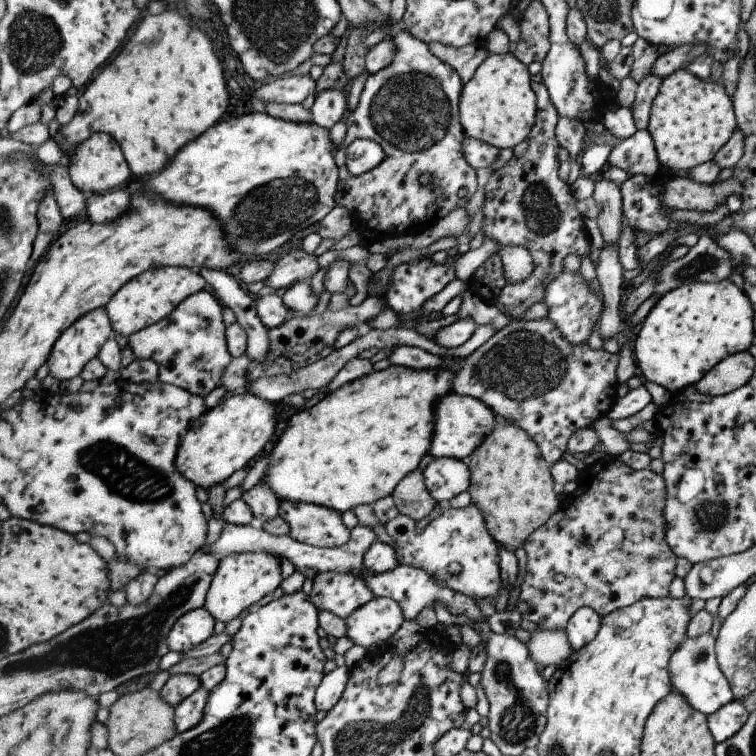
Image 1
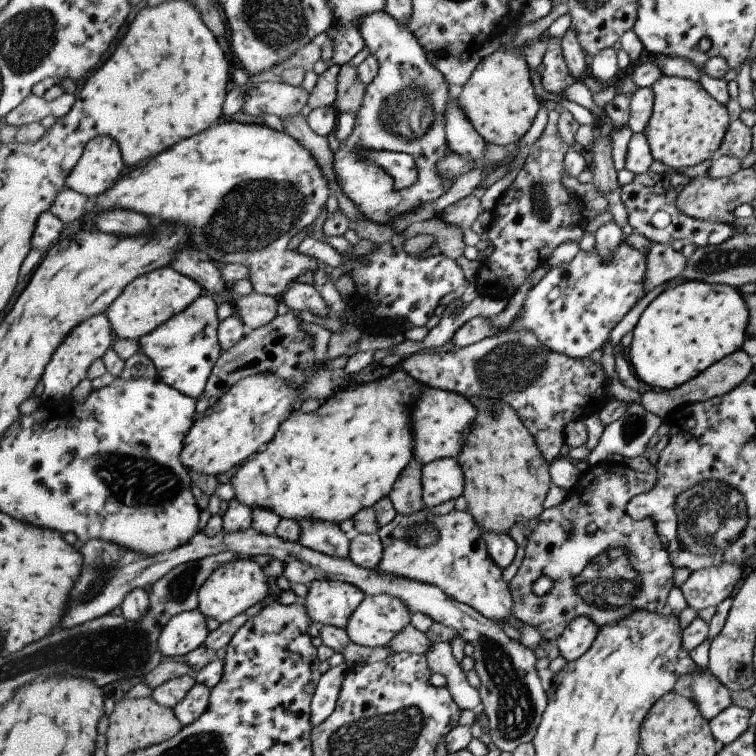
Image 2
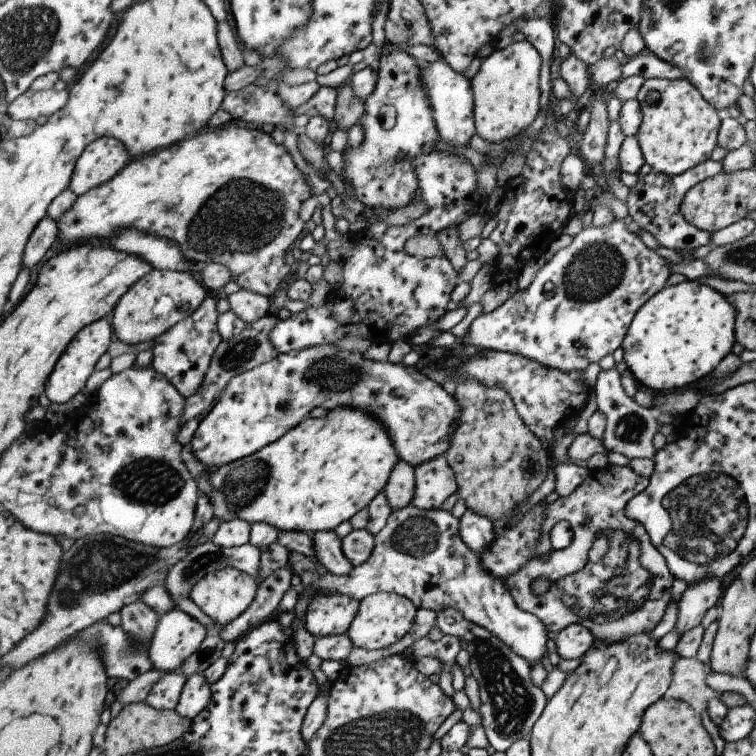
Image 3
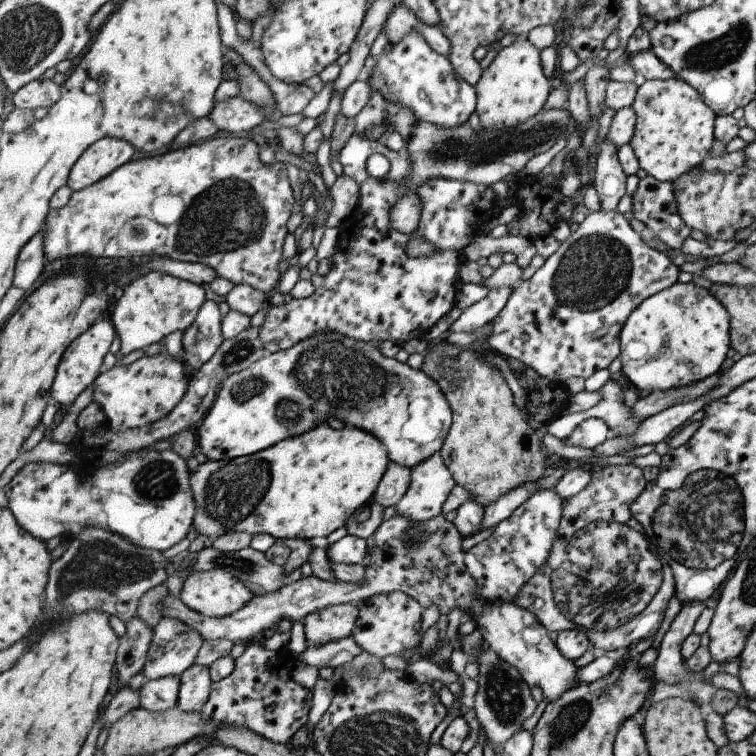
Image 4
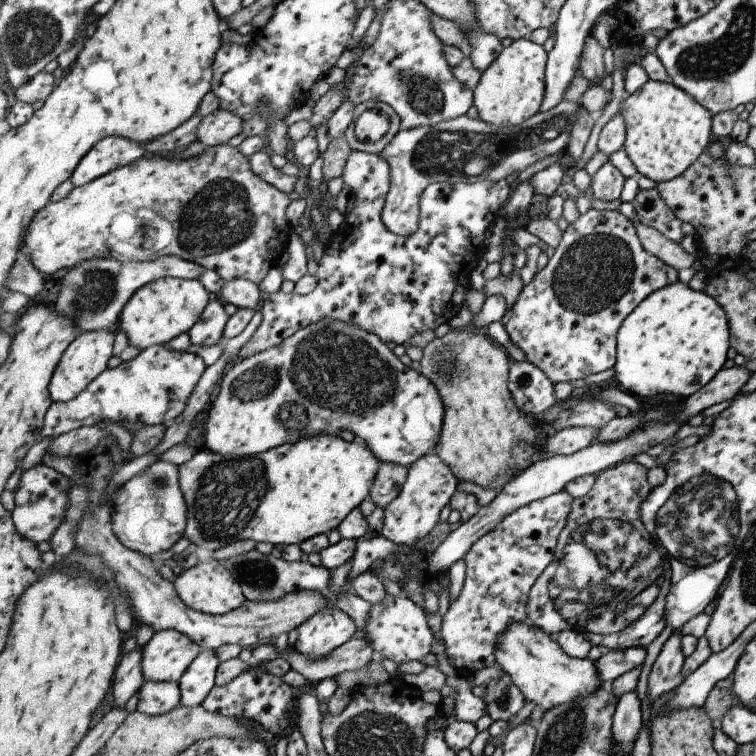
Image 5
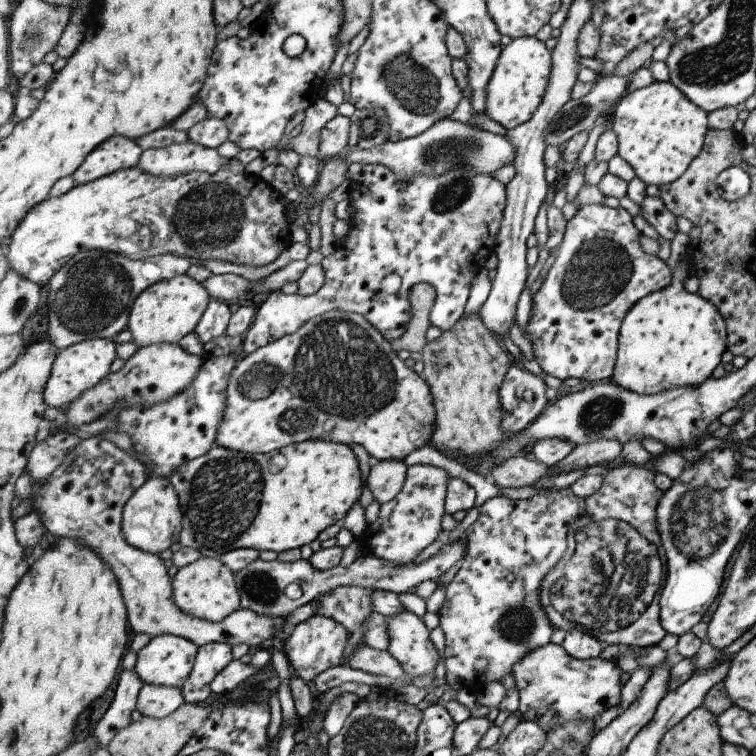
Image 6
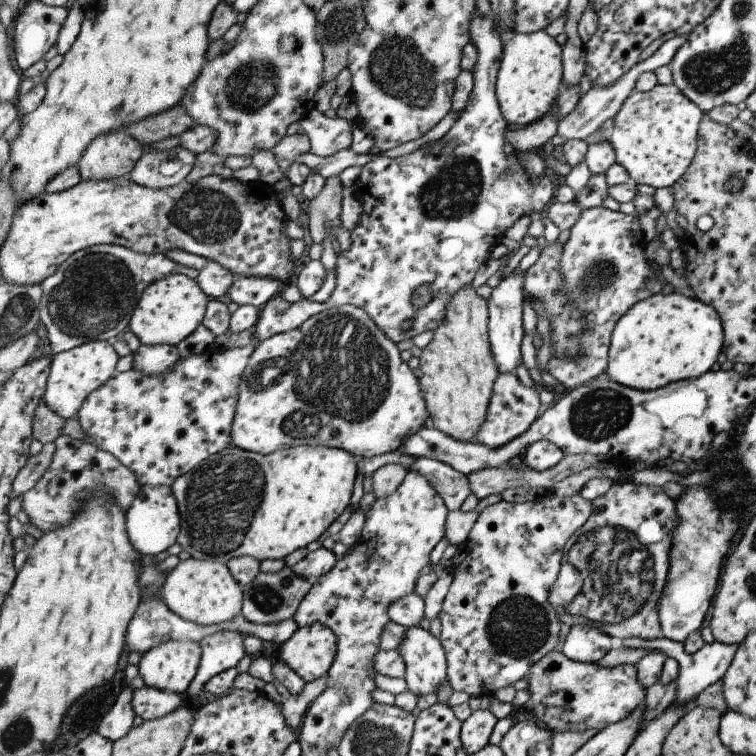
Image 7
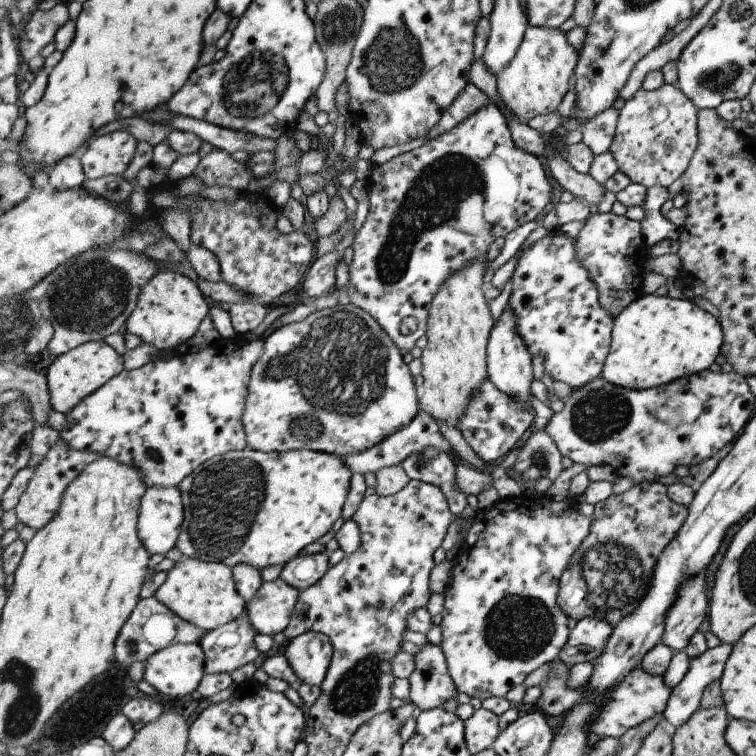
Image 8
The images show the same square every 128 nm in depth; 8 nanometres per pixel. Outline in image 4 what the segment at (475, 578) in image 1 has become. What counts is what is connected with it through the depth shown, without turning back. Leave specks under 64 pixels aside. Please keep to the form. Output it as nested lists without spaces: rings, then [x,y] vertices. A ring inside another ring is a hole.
[[[440,514],[435,518],[426,520],[425,522],[414,521],[413,519],[394,515],[387,519],[378,528],[374,534],[374,547],[372,548],[372,559],[365,566],[364,582],[350,583],[339,579],[323,580],[317,575],[312,574],[310,577],[303,577],[294,583],[288,583],[283,588],[266,595],[255,595],[253,600],[244,606],[239,612],[226,617],[210,617],[193,610],[188,604],[185,604],[181,598],[174,598],[167,594],[167,598],[162,600],[162,617],[171,617],[172,619],[181,619],[185,624],[192,626],[199,631],[204,640],[229,639],[235,644],[240,642],[248,642],[253,640],[257,634],[261,634],[263,630],[273,628],[275,624],[279,624],[283,618],[289,618],[293,622],[302,622],[312,612],[323,611],[341,603],[360,604],[375,595],[383,595],[392,592],[404,592],[415,598],[421,603],[424,609],[430,606],[438,606],[442,614],[449,614],[455,608],[463,608],[465,615],[470,615],[475,620],[477,630],[481,632],[485,642],[489,645],[493,652],[499,654],[503,661],[510,662],[518,668],[518,671],[529,686],[539,686],[542,689],[543,696],[547,698],[547,702],[551,702],[561,698],[565,691],[569,688],[577,686],[580,682],[577,680],[577,671],[579,667],[573,664],[573,661],[567,658],[556,643],[551,642],[548,628],[533,614],[530,610],[523,608],[516,602],[495,602],[486,603],[478,597],[479,584],[473,578],[472,572],[469,572],[466,563],[467,551],[463,550],[464,536],[453,521],[447,520],[445,514]]]

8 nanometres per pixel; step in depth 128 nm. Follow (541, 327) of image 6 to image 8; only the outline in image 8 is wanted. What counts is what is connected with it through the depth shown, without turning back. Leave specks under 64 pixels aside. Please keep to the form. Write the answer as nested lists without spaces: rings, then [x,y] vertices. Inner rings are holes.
[[[595,213],[584,222],[575,240],[581,264],[591,273],[600,292],[601,304],[615,320],[632,302],[645,295],[643,273],[651,247],[643,225],[626,214]]]

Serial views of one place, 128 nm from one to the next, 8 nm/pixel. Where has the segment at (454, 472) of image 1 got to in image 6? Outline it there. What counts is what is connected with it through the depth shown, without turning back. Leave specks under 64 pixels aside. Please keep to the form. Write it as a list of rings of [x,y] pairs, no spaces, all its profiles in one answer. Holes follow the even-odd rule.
[[[432,465],[408,467],[401,492],[389,502],[382,504],[378,518],[363,533],[367,552],[394,563],[411,563],[425,548],[436,542],[441,534],[445,516],[450,476],[443,468]]]

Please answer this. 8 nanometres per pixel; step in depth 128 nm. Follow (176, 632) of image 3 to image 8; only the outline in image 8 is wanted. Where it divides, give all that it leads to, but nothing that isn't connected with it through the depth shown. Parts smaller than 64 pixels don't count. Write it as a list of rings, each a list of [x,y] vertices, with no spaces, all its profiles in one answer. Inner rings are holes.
[[[176,643],[152,654],[145,664],[143,678],[165,698],[185,698],[198,690],[205,672],[206,654],[200,643]]]

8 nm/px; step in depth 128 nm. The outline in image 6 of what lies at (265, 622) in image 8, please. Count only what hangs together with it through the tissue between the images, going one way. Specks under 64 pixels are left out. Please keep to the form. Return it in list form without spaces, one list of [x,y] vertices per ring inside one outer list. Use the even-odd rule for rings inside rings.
[[[466,534],[452,542],[447,541],[446,545],[441,547],[436,555],[430,556],[420,563],[394,563],[367,552],[352,565],[344,566],[341,564],[326,571],[315,568],[310,559],[289,562],[280,559],[266,561],[259,557],[255,562],[249,563],[249,566],[235,573],[236,583],[239,585],[243,607],[259,614],[287,618],[300,606],[315,601],[320,595],[330,593],[337,587],[380,588],[399,594],[411,590],[413,586],[417,587],[423,581],[438,581],[449,568],[453,568],[457,562],[464,560],[469,545],[470,536]]]

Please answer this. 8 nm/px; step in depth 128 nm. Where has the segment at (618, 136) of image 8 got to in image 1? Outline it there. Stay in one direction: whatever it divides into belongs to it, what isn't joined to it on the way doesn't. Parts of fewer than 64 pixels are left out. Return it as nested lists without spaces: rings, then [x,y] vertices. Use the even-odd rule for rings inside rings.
[[[679,69],[664,78],[659,96],[651,109],[648,131],[653,135],[660,163],[669,170],[690,170],[697,165],[713,160],[713,155],[720,150],[732,136],[735,118],[731,112],[731,98],[725,94],[723,86],[711,80],[705,80],[689,69]]]

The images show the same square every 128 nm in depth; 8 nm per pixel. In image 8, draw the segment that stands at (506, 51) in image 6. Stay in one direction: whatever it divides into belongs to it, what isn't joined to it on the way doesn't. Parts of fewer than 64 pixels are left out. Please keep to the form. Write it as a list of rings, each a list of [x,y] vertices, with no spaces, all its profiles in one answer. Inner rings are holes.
[[[529,25],[523,42],[513,60],[498,74],[498,91],[505,106],[526,125],[533,117],[557,112],[569,89],[576,84],[576,68],[580,60],[580,51],[569,44],[561,29],[534,27]]]

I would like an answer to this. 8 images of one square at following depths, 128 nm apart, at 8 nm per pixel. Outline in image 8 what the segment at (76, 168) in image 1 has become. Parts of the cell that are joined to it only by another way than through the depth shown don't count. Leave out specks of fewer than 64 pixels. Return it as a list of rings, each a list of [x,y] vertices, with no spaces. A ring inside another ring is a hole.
[[[115,131],[93,138],[80,153],[88,178],[122,177],[135,158],[137,142],[129,131]]]

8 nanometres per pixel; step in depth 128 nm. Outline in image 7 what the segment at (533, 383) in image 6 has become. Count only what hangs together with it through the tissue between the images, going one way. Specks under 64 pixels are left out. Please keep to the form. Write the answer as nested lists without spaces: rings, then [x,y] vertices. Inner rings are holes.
[[[500,374],[500,379],[496,381],[493,388],[492,403],[489,404],[488,420],[481,426],[481,431],[473,441],[485,444],[491,448],[505,448],[505,444],[511,444],[517,438],[529,432],[533,424],[540,419],[545,405],[539,400],[540,385],[536,383],[534,388],[525,386],[517,374]]]

